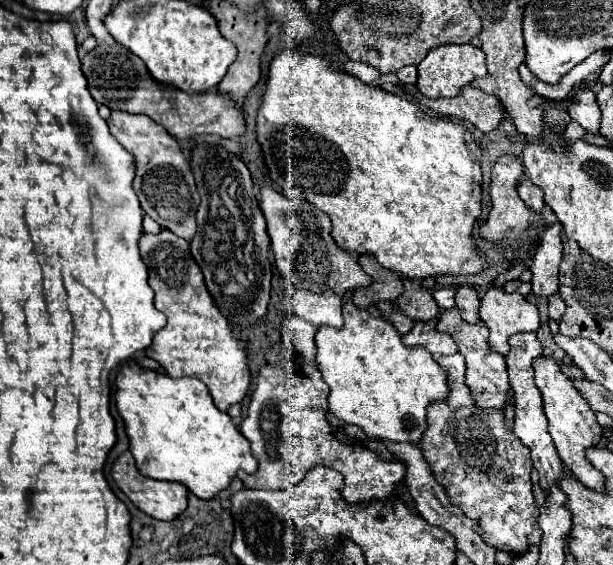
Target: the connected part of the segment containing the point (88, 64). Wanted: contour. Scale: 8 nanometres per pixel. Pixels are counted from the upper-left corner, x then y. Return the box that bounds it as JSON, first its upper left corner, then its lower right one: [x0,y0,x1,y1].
[81,43,247,139]

